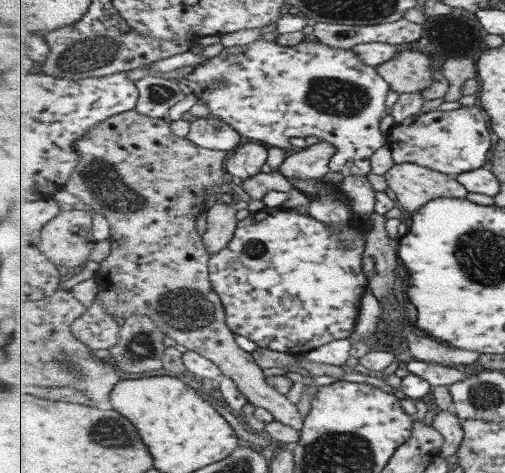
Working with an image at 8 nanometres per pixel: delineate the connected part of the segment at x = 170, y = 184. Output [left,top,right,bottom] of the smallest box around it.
[64,109,304,430]

